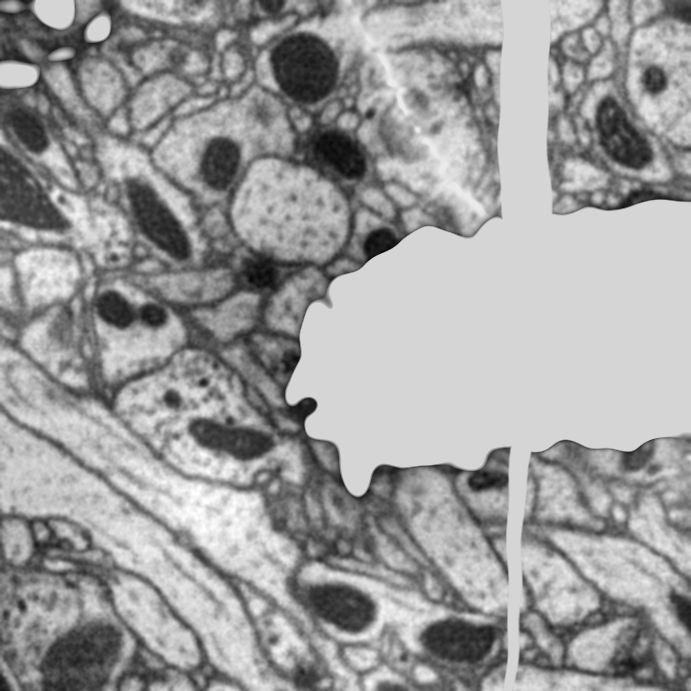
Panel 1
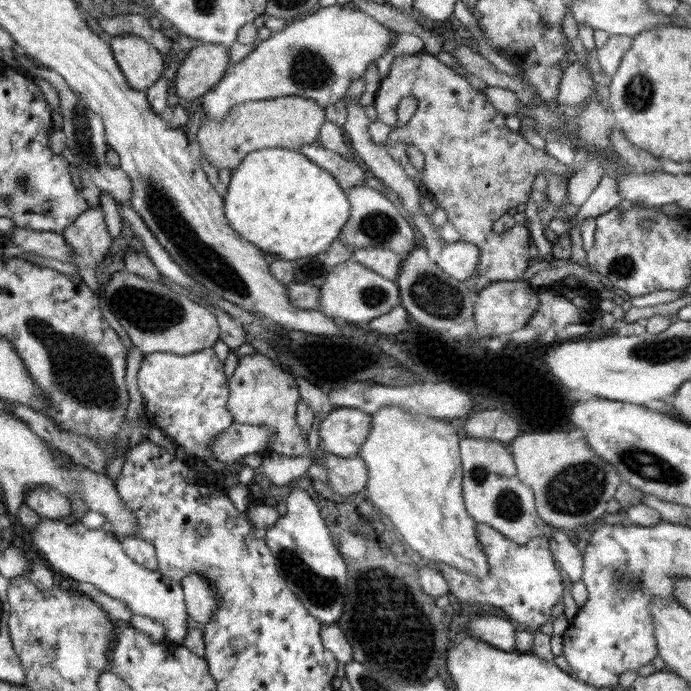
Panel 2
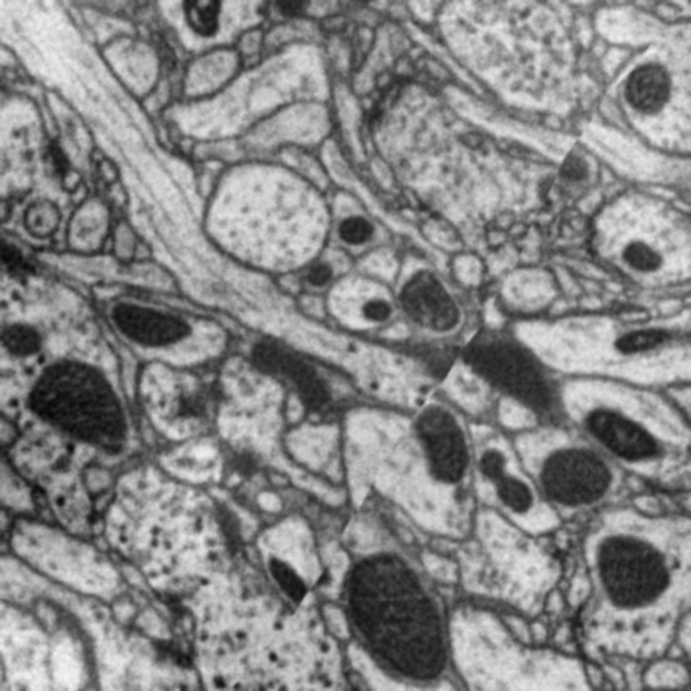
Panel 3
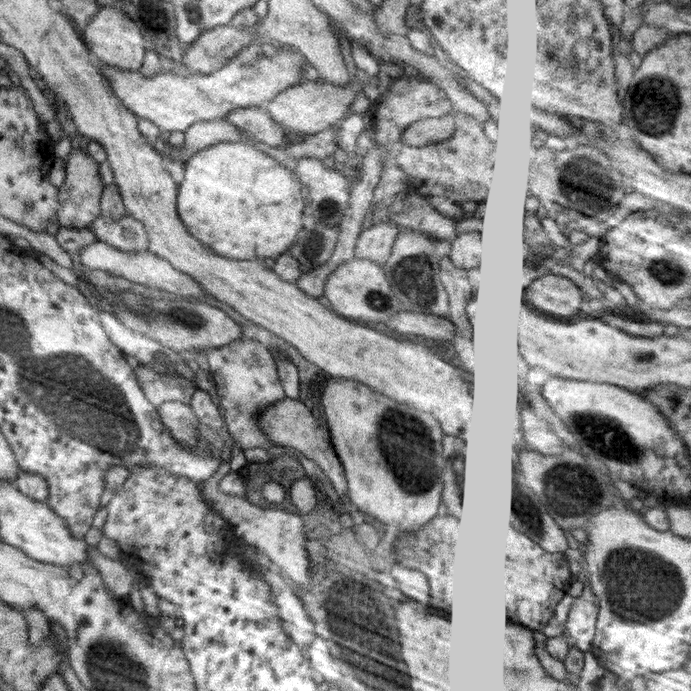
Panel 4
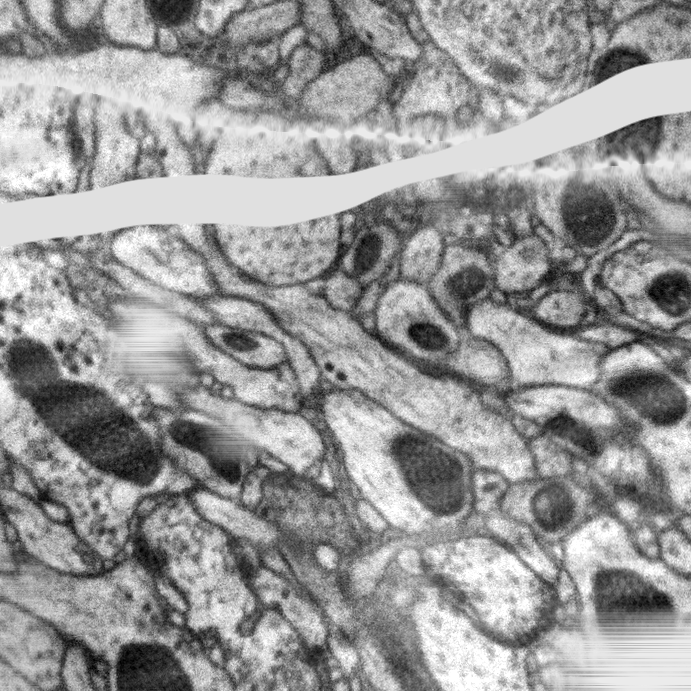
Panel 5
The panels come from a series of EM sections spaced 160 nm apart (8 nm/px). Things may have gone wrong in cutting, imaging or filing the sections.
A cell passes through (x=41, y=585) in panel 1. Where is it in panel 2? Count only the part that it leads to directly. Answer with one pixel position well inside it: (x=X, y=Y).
(x=63, y=637)

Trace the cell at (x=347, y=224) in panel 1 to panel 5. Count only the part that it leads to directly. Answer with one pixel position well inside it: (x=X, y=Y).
(x=283, y=231)

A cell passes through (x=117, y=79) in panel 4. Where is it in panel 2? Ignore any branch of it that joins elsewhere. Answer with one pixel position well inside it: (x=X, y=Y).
(x=317, y=56)

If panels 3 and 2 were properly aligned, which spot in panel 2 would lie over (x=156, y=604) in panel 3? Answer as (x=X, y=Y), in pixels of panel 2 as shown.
(x=164, y=592)

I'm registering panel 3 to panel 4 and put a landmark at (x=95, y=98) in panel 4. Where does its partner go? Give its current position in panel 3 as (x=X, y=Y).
(x=111, y=111)

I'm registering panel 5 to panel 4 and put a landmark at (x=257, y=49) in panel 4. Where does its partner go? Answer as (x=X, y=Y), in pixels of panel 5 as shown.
(x=269, y=38)

